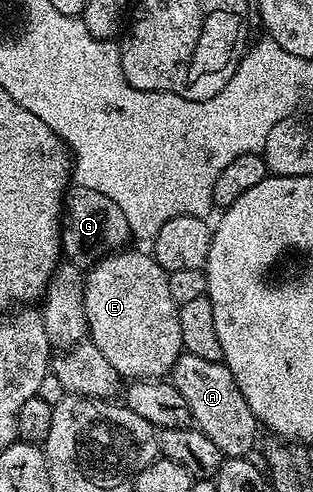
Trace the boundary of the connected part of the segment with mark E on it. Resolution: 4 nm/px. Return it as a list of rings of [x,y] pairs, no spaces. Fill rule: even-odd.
[[[123,248],[115,253],[108,253],[99,261],[89,266],[88,272],[85,274],[84,280],[86,286],[82,292],[82,302],[84,303],[84,311],[86,312],[86,331],[88,339],[96,347],[100,347],[100,352],[104,355],[104,359],[108,359],[108,363],[112,363],[112,367],[116,367],[119,378],[122,379],[162,379],[173,369],[176,359],[184,351],[182,348],[182,340],[180,339],[180,319],[178,318],[178,305],[172,299],[172,295],[168,292],[168,274],[166,270],[160,267],[160,263],[149,252],[141,253],[138,249]]]

